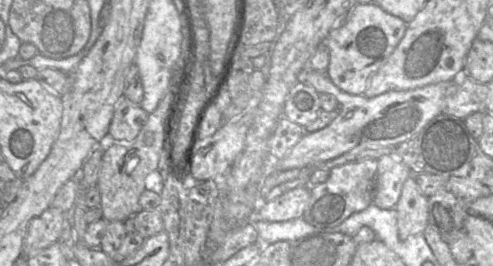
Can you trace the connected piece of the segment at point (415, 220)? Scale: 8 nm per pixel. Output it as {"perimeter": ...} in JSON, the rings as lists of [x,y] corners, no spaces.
{"perimeter":[[[411,174],[404,182],[401,196],[396,206],[397,228],[402,240],[423,233],[428,225],[428,197],[423,195]]]}

